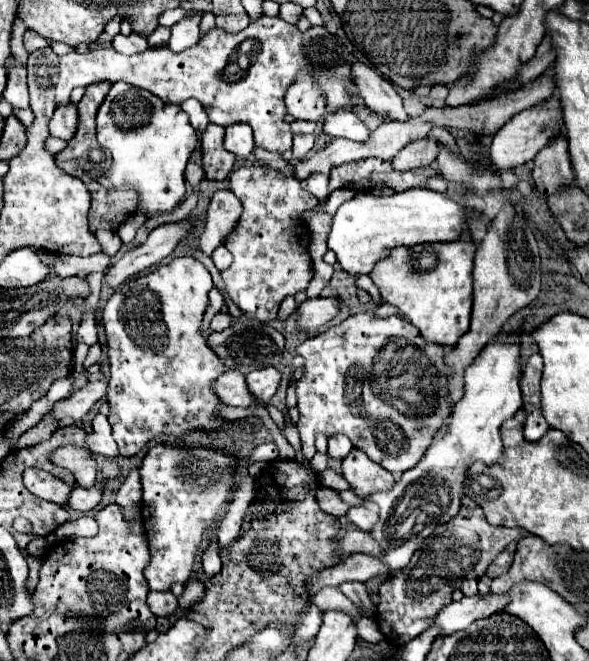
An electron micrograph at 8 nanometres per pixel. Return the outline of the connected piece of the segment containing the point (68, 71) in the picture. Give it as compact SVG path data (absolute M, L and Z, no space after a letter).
M262 16L254 22L250 22L246 30L236 32L236 34L224 32L220 28L212 28L212 30L204 32L200 36L198 44L194 48L188 48L186 52L170 52L170 48L166 48L166 46L148 48L146 52L132 54L132 56L118 54L112 48L92 50L86 54L78 54L72 50L60 58L60 78L56 84L56 102L58 104L70 102L68 96L76 86L86 88L86 86L90 86L94 82L102 82L102 80L110 80L112 84L122 80L126 84L132 84L136 88L144 88L144 90L156 94L158 98L162 98L166 102L174 102L174 104L180 104L188 98L196 98L204 106L204 110L208 112L210 122L214 122L218 126L246 122L254 130L256 146L262 146L270 152L282 154L292 148L290 124L284 120L284 116L288 114L286 106L284 106L284 94L286 94L286 88L296 80L296 74L300 70L308 70L316 78L316 82L324 88L328 110L336 112L340 108L354 106L354 96L346 90L346 84L352 82L350 62L344 54L340 56L338 38L332 36L324 26L320 26L320 28L312 26L308 32L300 32L296 26L284 22L282 18L268 18L268 16Z

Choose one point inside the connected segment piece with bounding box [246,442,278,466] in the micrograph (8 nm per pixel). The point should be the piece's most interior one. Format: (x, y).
(263, 452)

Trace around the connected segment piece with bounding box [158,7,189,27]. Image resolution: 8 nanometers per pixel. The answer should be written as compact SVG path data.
M180 7L173 10L167 10L158 16L158 23L159 25L171 27L176 22L182 20L182 18L184 18L188 13L188 11Z

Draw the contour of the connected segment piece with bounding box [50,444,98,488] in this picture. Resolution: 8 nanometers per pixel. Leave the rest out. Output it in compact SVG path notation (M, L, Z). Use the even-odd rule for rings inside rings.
M74 444L60 446L52 452L50 460L52 460L54 466L70 470L74 474L78 486L82 486L82 488L88 488L97 481L98 468L96 468L96 460L84 448L78 448Z

